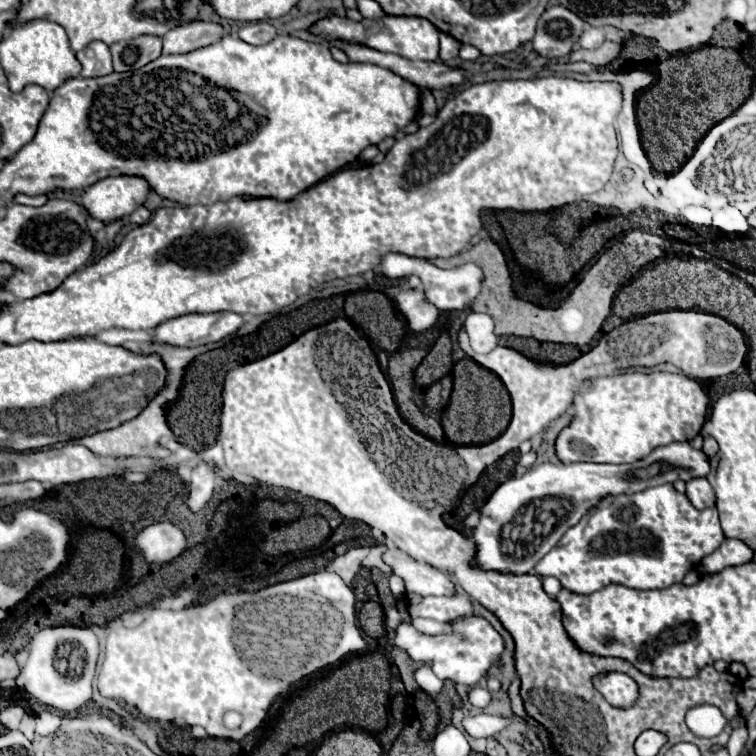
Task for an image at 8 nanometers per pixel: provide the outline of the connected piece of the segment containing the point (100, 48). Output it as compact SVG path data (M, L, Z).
M94 41L86 45L82 51L76 53L76 57L82 65L82 77L102 77L114 71L110 49L102 41Z

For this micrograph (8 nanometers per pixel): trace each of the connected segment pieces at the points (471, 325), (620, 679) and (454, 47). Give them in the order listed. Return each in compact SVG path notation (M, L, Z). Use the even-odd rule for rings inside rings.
M468 313L464 329L476 353L490 353L498 345L498 337L494 335L494 321L484 313Z
M598 673L592 677L592 685L612 707L626 709L638 701L638 685L626 673Z
M440 33L440 59L442 61L450 61L458 55L460 51L460 41L456 41L452 35L448 33Z

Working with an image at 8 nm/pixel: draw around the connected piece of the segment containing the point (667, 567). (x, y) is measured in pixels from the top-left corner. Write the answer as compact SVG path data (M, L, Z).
M664 483L634 495L604 497L604 501L600 501L592 513L568 529L558 545L536 563L536 573L556 577L564 589L578 595L590 595L614 583L630 589L664 589L674 583L682 583L684 575L690 569L696 569L702 557L716 551L724 539L726 537L720 527L716 507L700 511L690 503L686 493L678 493L672 483Z

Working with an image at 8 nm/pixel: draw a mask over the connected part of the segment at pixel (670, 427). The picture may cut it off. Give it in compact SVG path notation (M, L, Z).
M626 373L586 381L574 397L576 415L572 425L566 427L556 439L556 455L562 463L588 461L588 463L634 463L650 455L656 447L670 445L674 441L692 441L706 419L708 397L702 385L686 375L674 373Z

